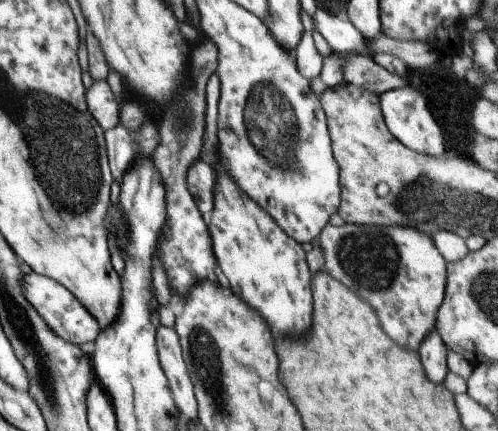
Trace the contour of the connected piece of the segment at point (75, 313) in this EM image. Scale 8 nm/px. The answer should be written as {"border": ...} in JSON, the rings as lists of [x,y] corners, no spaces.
{"border":[[[31,271],[29,274],[22,274],[20,288],[25,300],[37,311],[47,328],[50,328],[51,332],[59,338],[75,346],[81,346],[85,342],[94,342],[100,331],[97,321],[66,288],[63,288],[62,284],[48,276]]]}

